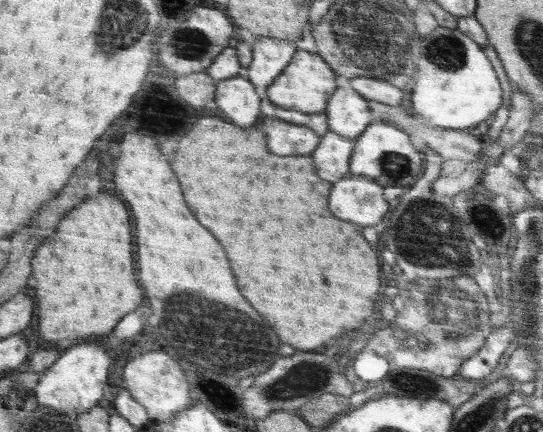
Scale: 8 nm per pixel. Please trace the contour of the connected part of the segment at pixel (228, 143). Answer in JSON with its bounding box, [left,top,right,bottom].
[169,117,381,352]

